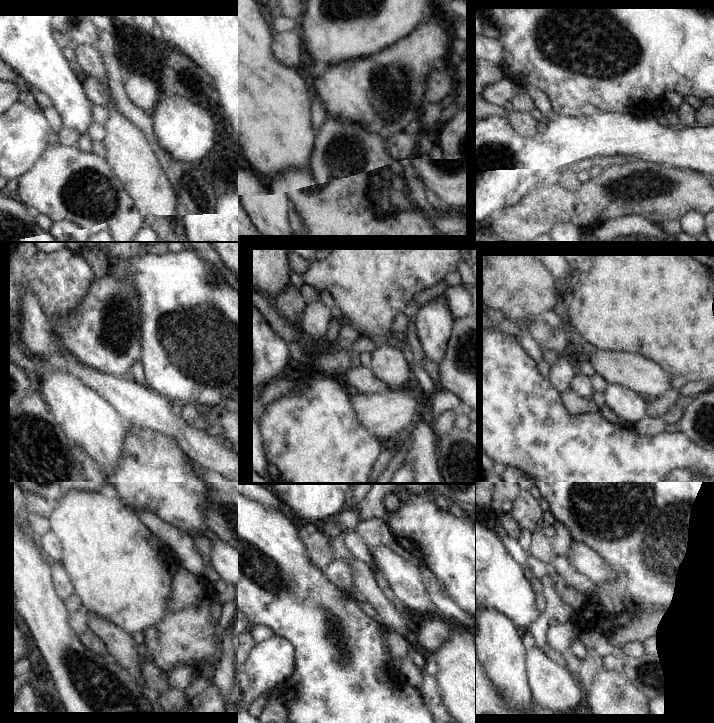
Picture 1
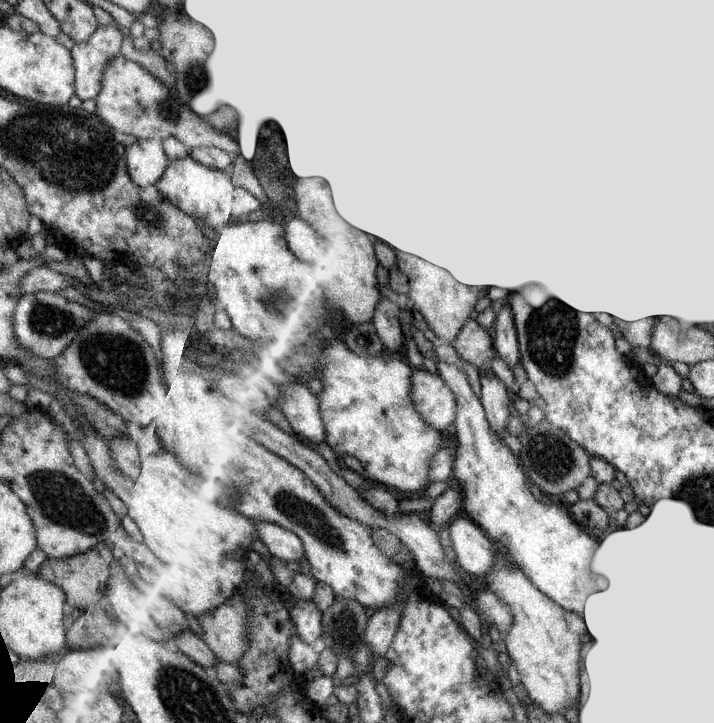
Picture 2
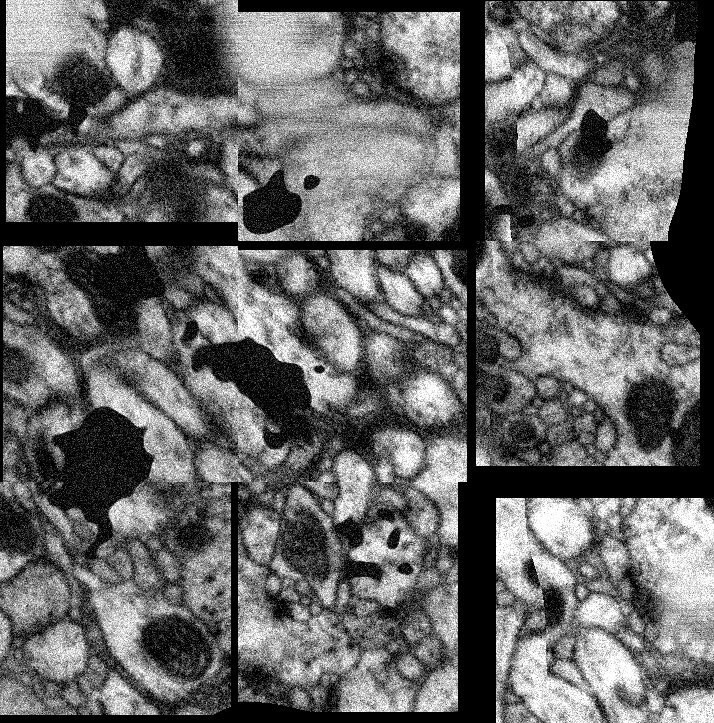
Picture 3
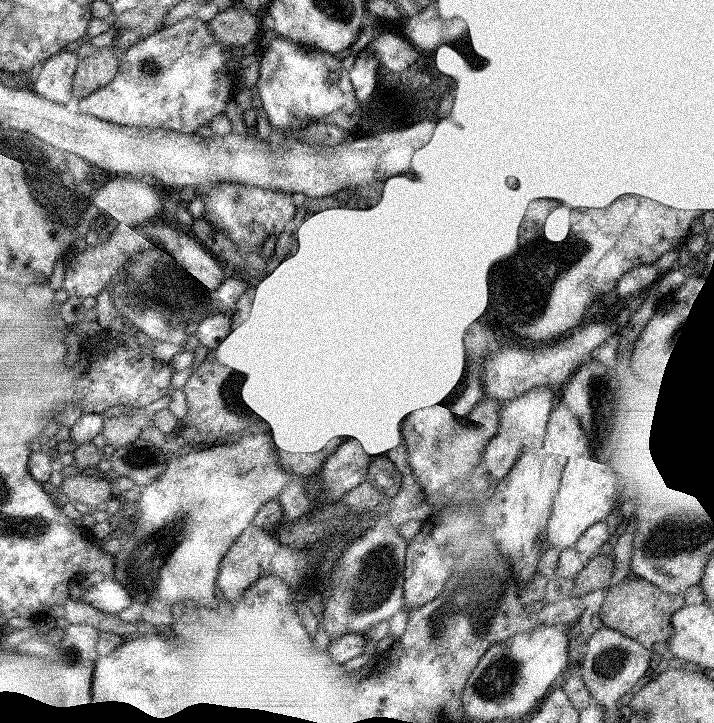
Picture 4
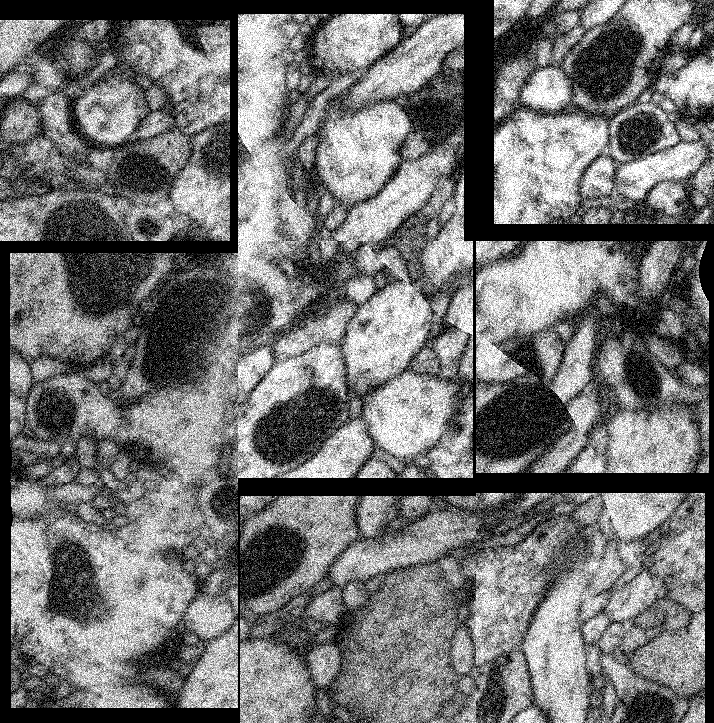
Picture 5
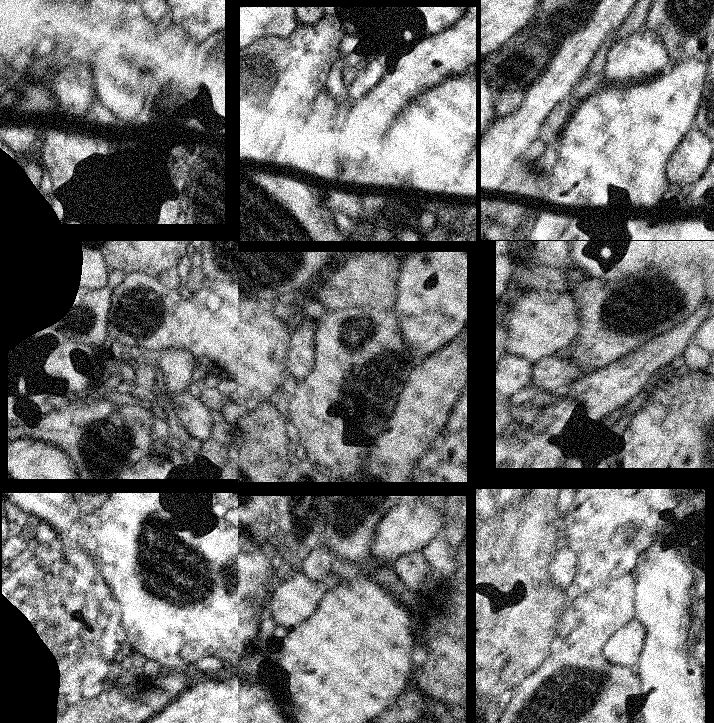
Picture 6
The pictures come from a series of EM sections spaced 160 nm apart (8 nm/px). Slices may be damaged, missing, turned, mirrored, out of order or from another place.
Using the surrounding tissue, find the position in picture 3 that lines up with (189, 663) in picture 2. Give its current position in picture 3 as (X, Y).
(165, 600)

